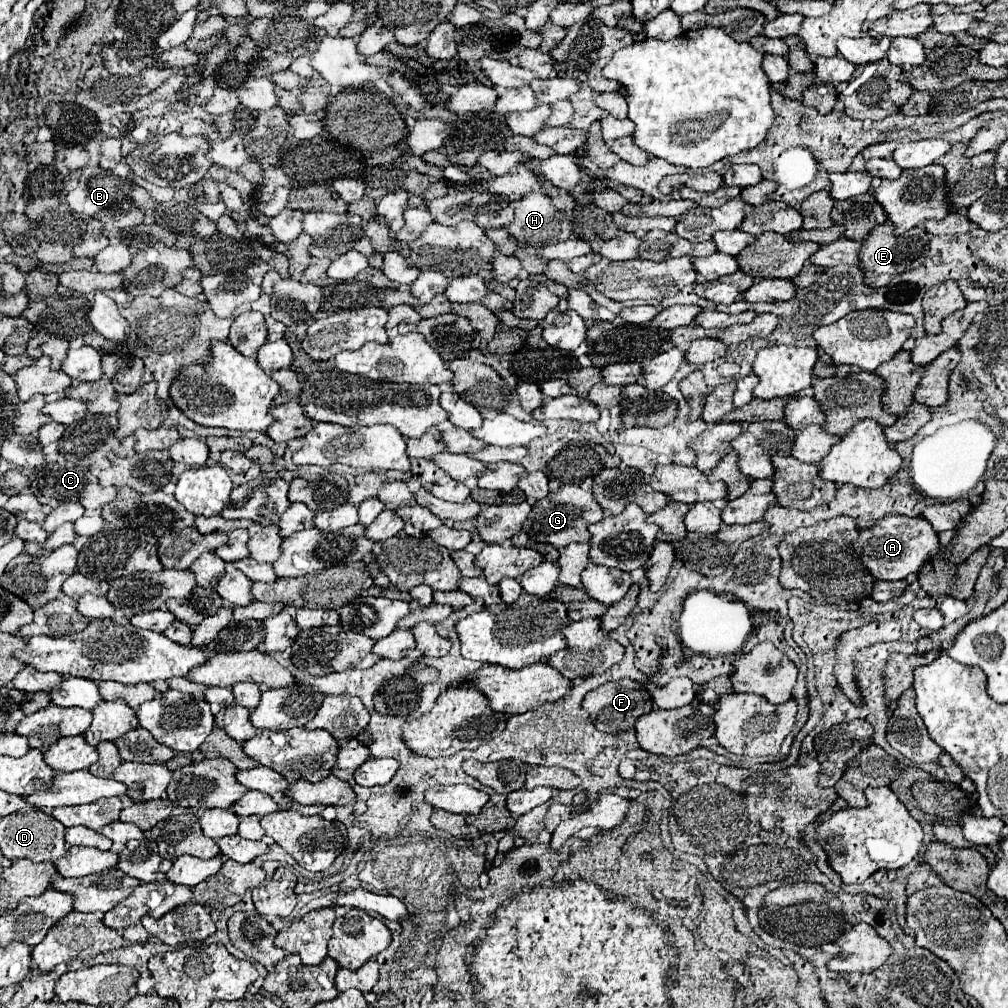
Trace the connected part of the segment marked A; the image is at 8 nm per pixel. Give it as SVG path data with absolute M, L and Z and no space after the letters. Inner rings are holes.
M888 514L876 520L872 528L860 530L852 548L876 580L904 580L908 574L920 570L922 564L938 552L938 546L938 532L924 518Z

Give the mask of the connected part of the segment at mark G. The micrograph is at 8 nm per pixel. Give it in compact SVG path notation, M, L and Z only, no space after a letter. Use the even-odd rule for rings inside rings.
M564 484L556 492L550 492L546 498L538 500L532 506L532 512L528 514L522 526L522 532L526 532L532 542L544 542L556 548L564 548L572 542L588 542L590 540L588 524L600 522L602 518L604 518L604 512L594 502L592 492L584 492L578 484Z

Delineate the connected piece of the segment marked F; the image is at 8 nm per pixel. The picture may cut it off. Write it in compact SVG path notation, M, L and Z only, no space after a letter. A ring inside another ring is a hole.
M626 678L626 680L608 682L604 686L598 686L598 688L590 690L582 700L582 708L590 714L590 720L594 722L594 728L598 728L600 732L618 734L618 732L624 732L624 730L632 728L636 718L642 716L642 714L648 714L654 708L654 704L652 704L652 698L650 698L648 690L644 688L644 684Z

